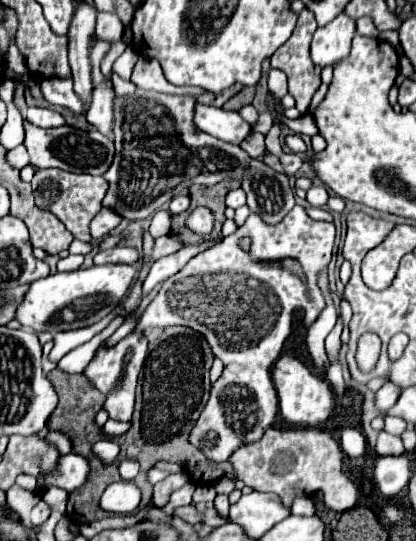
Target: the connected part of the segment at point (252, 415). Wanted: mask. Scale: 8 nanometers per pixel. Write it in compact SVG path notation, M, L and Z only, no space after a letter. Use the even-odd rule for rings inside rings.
M295 205L291 209L291 213L285 215L285 219L281 223L277 223L277 225L267 225L261 217L251 213L247 217L245 225L239 227L233 235L225 237L221 243L217 243L215 247L207 249L205 253L199 253L197 257L193 257L177 275L167 279L167 283L163 285L159 295L143 311L137 327L123 341L119 341L115 347L105 349L101 345L97 349L93 361L85 369L85 375L89 377L89 381L93 381L93 385L101 393L105 393L105 397L107 397L105 399L105 409L109 411L109 417L119 419L119 421L129 421L131 419L133 405L135 405L139 371L143 369L143 363L145 363L149 355L148 343L146 338L141 335L141 331L145 327L157 327L157 325L185 325L185 327L191 327L193 331L199 331L207 339L213 355L219 357L223 361L223 365L225 365L223 375L215 381L215 385L211 389L211 397L209 397L199 421L195 423L195 427L193 427L193 431L189 435L189 441L197 449L201 449L203 455L209 461L223 463L223 461L229 459L233 449L237 449L239 445L253 443L253 441L261 439L265 429L269 429L279 417L278 397L271 379L271 367L277 361L279 353L290 353L297 357L297 349L306 349L307 329L325 307L325 299L323 299L323 295L321 295L321 291L317 287L317 273L332 258L335 236L334 223L315 221L315 219L311 219L305 213L305 209L301 205ZM243 237L251 239L249 253L243 251L241 245L239 245L239 241ZM283 259L297 259L301 263L303 273L305 273L305 281L299 275L283 269L281 267ZM295 309L297 309L297 322L294 322L291 333L291 319L293 319ZM241 319L278 320L274 327L241 327L239 325ZM129 347L132 349L132 357L129 361L125 361L125 355L129 353Z

